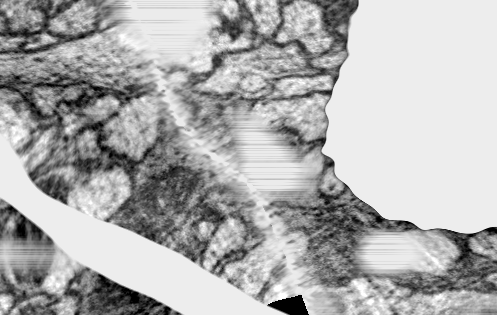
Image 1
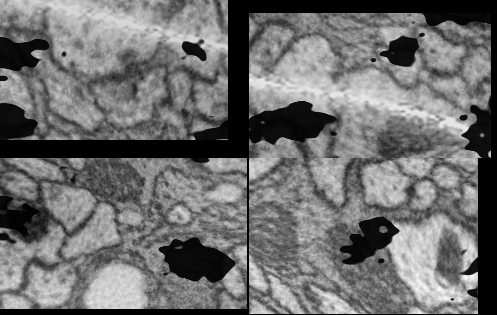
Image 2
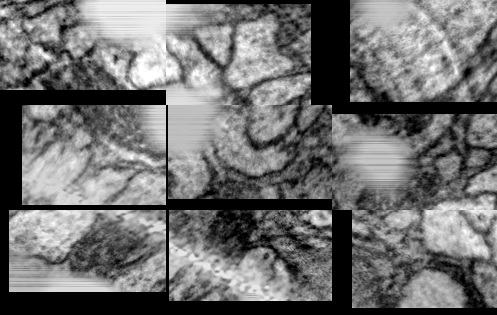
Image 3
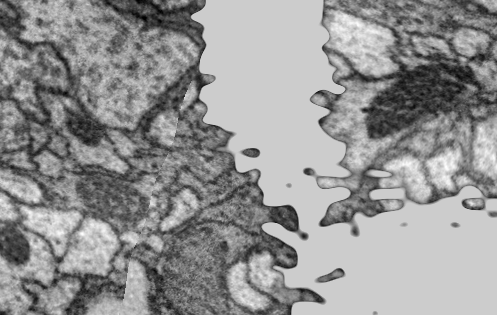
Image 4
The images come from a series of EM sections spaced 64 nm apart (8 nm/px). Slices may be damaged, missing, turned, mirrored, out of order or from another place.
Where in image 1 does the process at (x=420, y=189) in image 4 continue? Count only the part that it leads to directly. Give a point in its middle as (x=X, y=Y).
(x=135, y=128)

